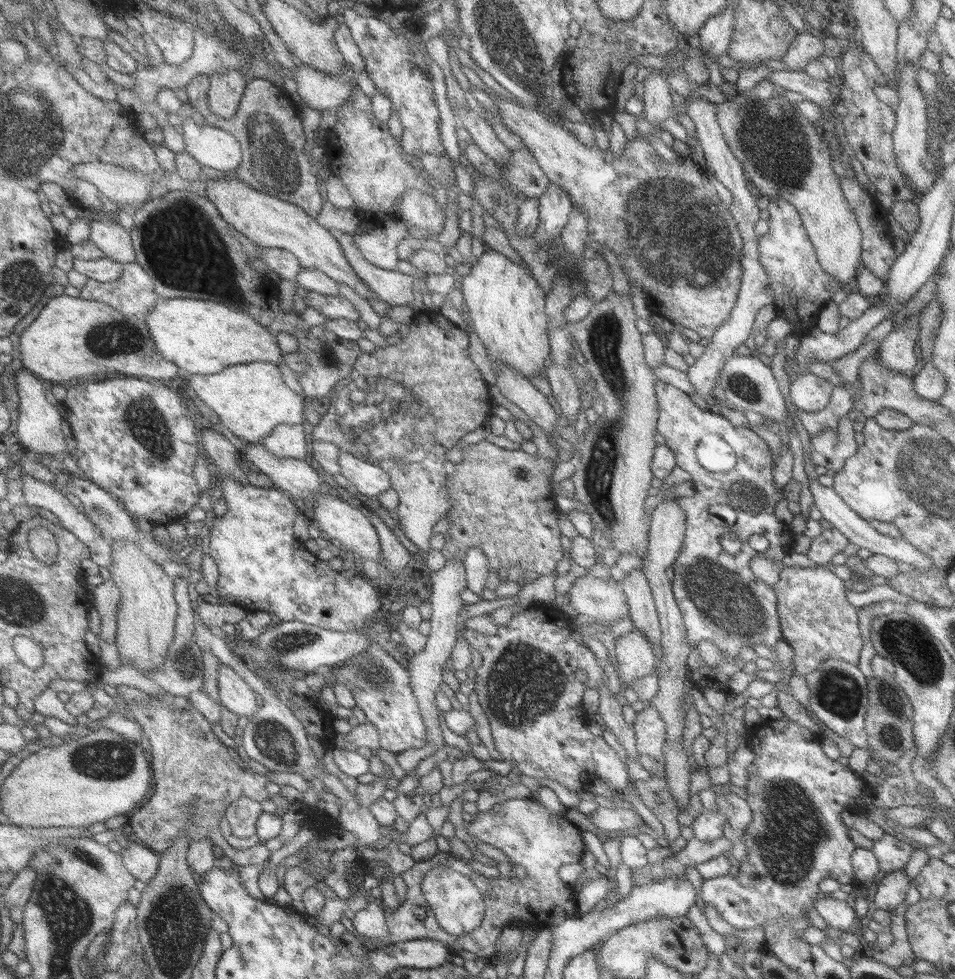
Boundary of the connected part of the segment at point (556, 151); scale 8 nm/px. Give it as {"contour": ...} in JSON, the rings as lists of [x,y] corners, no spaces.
{"contour":[[[495,92],[496,98],[495,105],[499,111],[499,116],[502,118],[502,122],[510,128],[512,132],[515,132],[519,138],[525,142],[527,149],[533,154],[533,157],[538,161],[543,173],[553,185],[557,185],[569,193],[571,201],[574,205],[580,206],[585,210],[585,214],[588,214],[589,224],[589,240],[599,243],[603,248],[609,249],[618,258],[620,267],[624,272],[627,279],[636,284],[639,290],[643,291],[646,296],[646,302],[650,308],[660,314],[663,318],[668,319],[673,324],[678,323],[679,326],[683,326],[685,331],[693,338],[705,338],[708,339],[715,329],[719,325],[722,325],[726,321],[728,312],[734,308],[735,302],[738,298],[738,288],[742,280],[742,266],[739,264],[741,259],[742,246],[738,228],[735,228],[733,224],[734,220],[729,216],[729,210],[724,206],[714,188],[709,184],[709,180],[703,176],[697,164],[695,164],[690,158],[684,159],[681,157],[676,158],[675,164],[667,164],[663,158],[659,157],[659,154],[655,151],[655,148],[647,142],[646,136],[636,136],[636,141],[628,142],[626,147],[626,153],[622,157],[617,156],[613,150],[601,150],[595,143],[591,146],[585,146],[582,142],[573,136],[569,130],[555,119],[551,120],[543,113],[538,112],[535,108],[528,108],[525,106],[517,106],[513,104],[510,99],[500,96]]]}

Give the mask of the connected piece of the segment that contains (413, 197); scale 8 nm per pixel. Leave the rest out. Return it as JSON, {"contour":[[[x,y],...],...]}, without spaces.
{"contour":[[[411,189],[400,203],[401,221],[409,228],[421,228],[429,233],[440,233],[446,225],[446,213],[431,195]]]}

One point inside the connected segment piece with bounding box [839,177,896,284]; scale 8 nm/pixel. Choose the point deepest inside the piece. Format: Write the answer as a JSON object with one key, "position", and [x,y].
{"position":[877,256]}

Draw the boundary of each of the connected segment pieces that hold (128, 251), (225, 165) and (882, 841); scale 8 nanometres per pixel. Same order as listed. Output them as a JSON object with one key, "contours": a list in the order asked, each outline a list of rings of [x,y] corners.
{"contours":[[[[93,221],[91,242],[105,252],[105,256],[116,262],[137,262],[131,231],[113,221]]],[[[193,118],[183,123],[182,130],[185,152],[204,167],[230,174],[243,163],[242,146],[229,131],[199,125]]],[[[881,837],[873,841],[871,852],[880,868],[876,881],[887,873],[902,871],[913,846],[903,841],[901,837]]]]}

